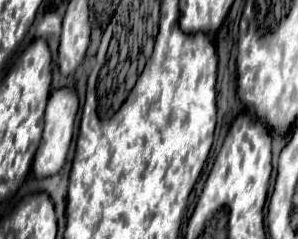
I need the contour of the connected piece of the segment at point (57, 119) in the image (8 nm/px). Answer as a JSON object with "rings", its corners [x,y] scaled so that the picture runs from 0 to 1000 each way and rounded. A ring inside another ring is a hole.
{"rings":[[[215,360],[174,377],[148,477],[141,594],[107,678],[121,745],[174,736],[215,695],[248,552],[255,469],[262,469],[262,402],[242,368]]]}

